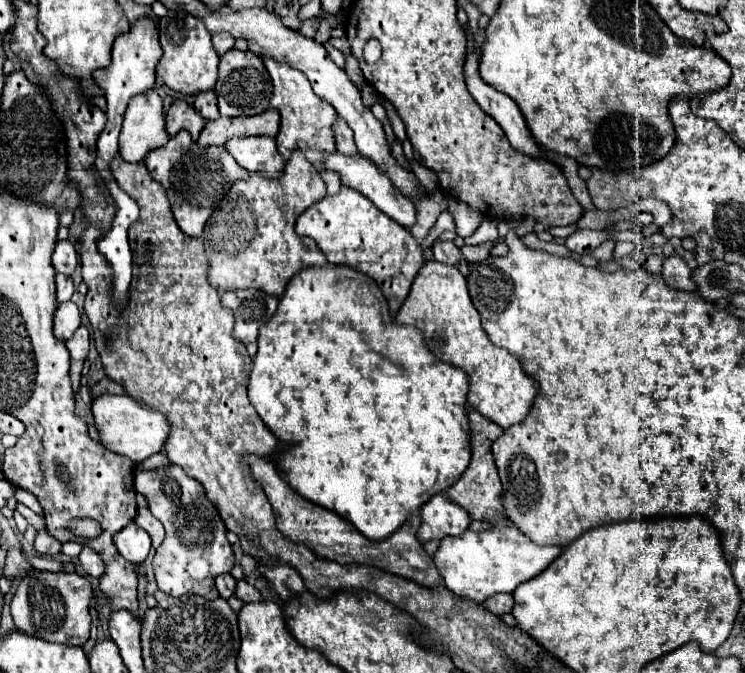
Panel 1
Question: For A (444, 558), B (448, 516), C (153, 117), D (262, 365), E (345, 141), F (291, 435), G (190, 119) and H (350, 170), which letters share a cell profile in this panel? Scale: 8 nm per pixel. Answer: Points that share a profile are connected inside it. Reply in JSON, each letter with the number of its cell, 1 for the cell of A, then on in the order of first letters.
{"A":1,"B":2,"C":3,"D":4,"E":5,"F":4,"G":6,"H":7}

